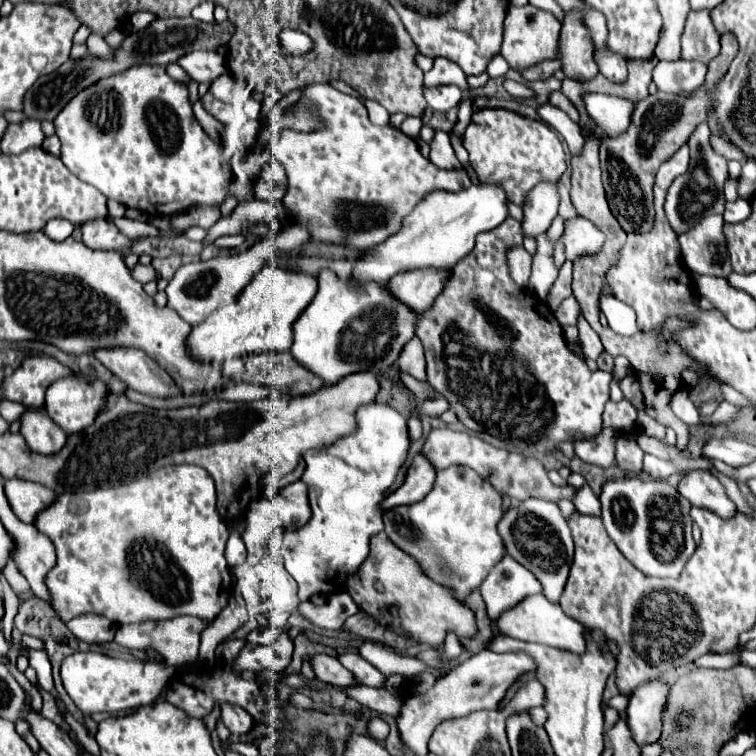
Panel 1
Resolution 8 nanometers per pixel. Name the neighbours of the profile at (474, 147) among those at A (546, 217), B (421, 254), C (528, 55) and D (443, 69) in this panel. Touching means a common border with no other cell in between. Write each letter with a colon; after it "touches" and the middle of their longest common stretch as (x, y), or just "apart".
A: touches (534, 186)
B: touches (502, 188)
C: apart
D: apart

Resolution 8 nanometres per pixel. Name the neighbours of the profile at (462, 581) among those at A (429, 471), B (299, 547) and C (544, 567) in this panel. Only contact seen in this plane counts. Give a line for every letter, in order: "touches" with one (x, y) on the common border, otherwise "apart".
A: touches (416, 501)
B: touches (382, 519)
C: touches (500, 533)

